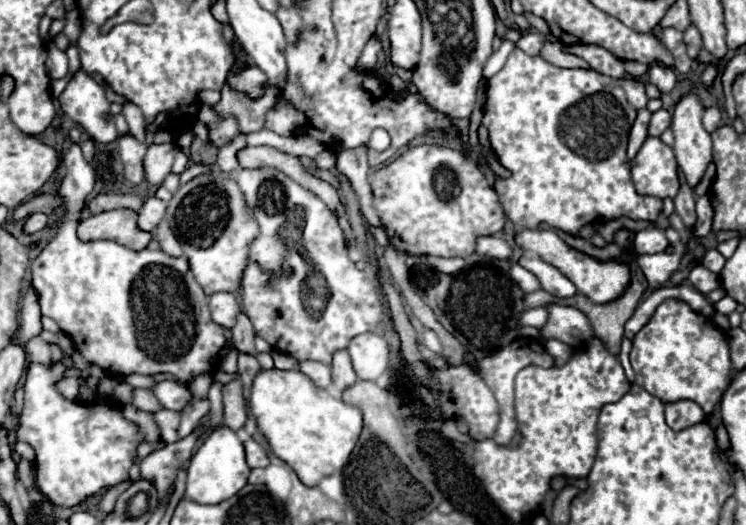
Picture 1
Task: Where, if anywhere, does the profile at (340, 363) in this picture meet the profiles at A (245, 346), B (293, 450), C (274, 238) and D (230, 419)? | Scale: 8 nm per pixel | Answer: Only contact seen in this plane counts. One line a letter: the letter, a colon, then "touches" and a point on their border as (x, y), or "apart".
A: apart
B: touches (332, 395)
C: touches (335, 351)
D: apart

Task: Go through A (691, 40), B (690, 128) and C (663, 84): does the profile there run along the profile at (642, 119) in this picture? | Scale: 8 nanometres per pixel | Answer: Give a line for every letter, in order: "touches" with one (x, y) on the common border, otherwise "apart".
A: apart
B: apart
C: apart

